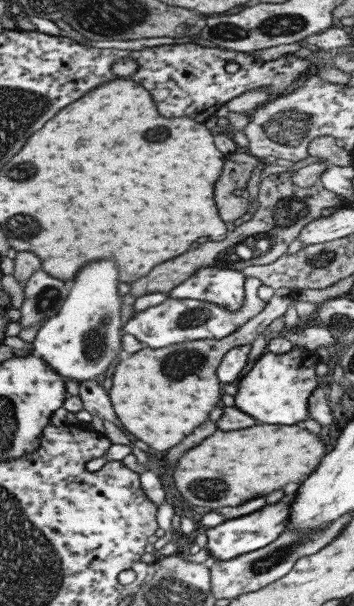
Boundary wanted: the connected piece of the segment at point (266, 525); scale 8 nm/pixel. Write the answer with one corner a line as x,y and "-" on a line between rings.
295,492
282,498
274,504
265,504
259,510
245,514
239,518
224,520
222,523
203,530
206,537
204,550
209,554
211,560
231,560
239,554
244,554
263,546
269,545
277,538
279,533
287,528
287,515
289,515
289,505
295,497

